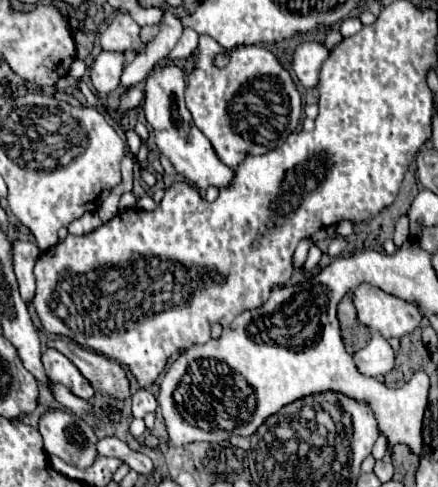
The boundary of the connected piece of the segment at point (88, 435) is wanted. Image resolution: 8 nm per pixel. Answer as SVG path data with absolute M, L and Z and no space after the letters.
M63 409L45 411L39 421L39 431L49 455L57 455L79 469L91 467L99 455L99 437L93 425Z

